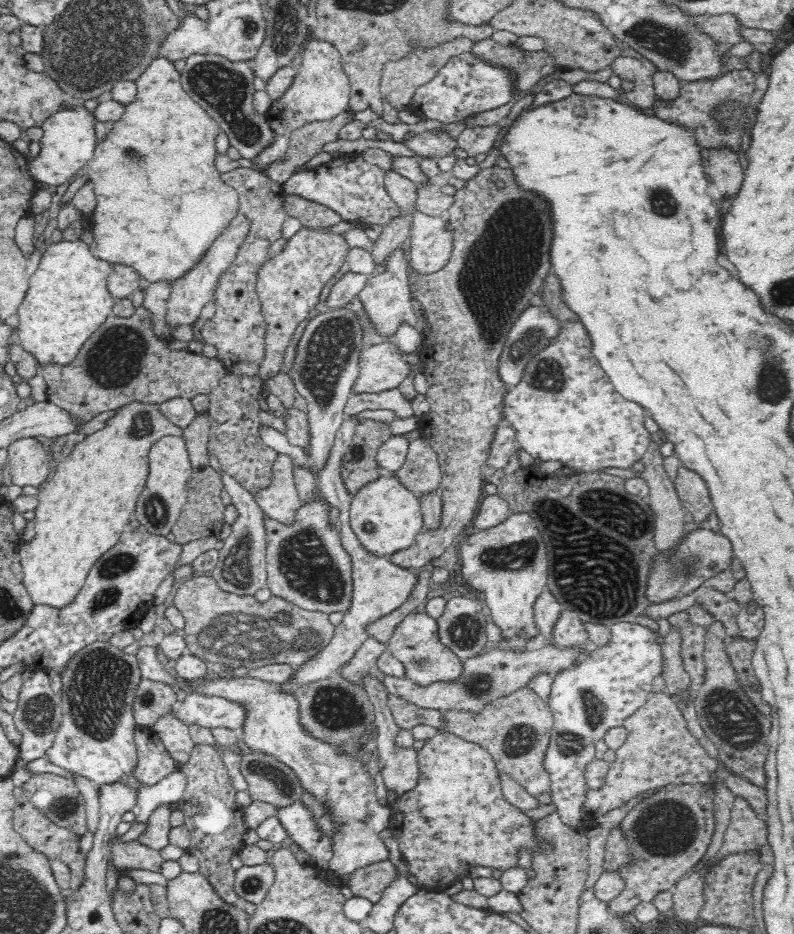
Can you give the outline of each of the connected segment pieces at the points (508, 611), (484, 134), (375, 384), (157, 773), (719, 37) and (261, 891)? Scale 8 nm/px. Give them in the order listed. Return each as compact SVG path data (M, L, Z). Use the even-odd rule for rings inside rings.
M526 512L511 514L500 526L477 531L460 546L462 576L466 584L484 592L492 622L502 636L501 648L519 654L528 650L528 642L538 636L534 604L547 588L549 560L544 539L532 517Z
M497 123L492 126L466 128L457 136L456 147L465 150L468 157L487 154L496 146L500 130L503 128L502 124Z
M392 341L362 348L358 360L360 372L351 393L378 394L398 388L411 374L410 365L402 360L402 355Z
M137 725L134 742L138 751L138 764L133 776L140 781L154 784L177 770L152 727Z
M734 13L717 14L706 16L704 22L700 22L699 28L707 34L711 34L720 43L740 44L744 42L743 31L745 27L741 24L738 15Z
M272 864L242 866L235 873L235 891L248 903L258 905L266 898L267 890L275 882L275 869Z

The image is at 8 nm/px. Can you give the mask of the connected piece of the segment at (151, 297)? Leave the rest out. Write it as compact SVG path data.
M165 282L150 284L146 294L144 294L142 303L142 307L144 307L150 315L150 330L154 333L154 336L162 342L170 342L173 339L170 333L171 328L168 328L168 325L165 323L167 302L171 288L172 285L166 284Z

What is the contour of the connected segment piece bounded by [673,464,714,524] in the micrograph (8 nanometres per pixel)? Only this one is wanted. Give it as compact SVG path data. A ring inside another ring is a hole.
M681 464L673 483L683 508L691 512L694 522L700 524L707 520L714 508L706 481L697 472Z

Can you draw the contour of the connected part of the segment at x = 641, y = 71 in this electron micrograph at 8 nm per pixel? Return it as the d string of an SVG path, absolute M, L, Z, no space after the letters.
M619 56L610 68L614 76L632 84L626 100L632 102L638 110L653 114L658 99L653 85L653 73L634 57Z

